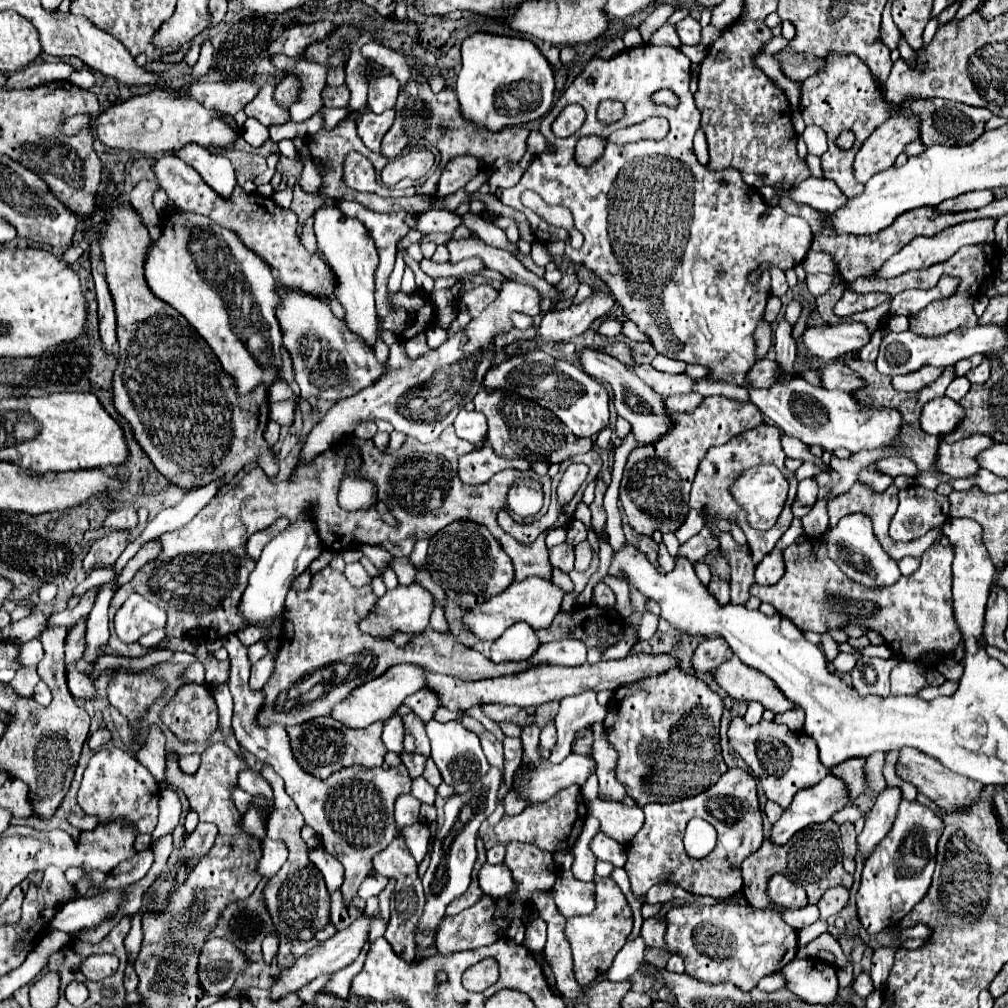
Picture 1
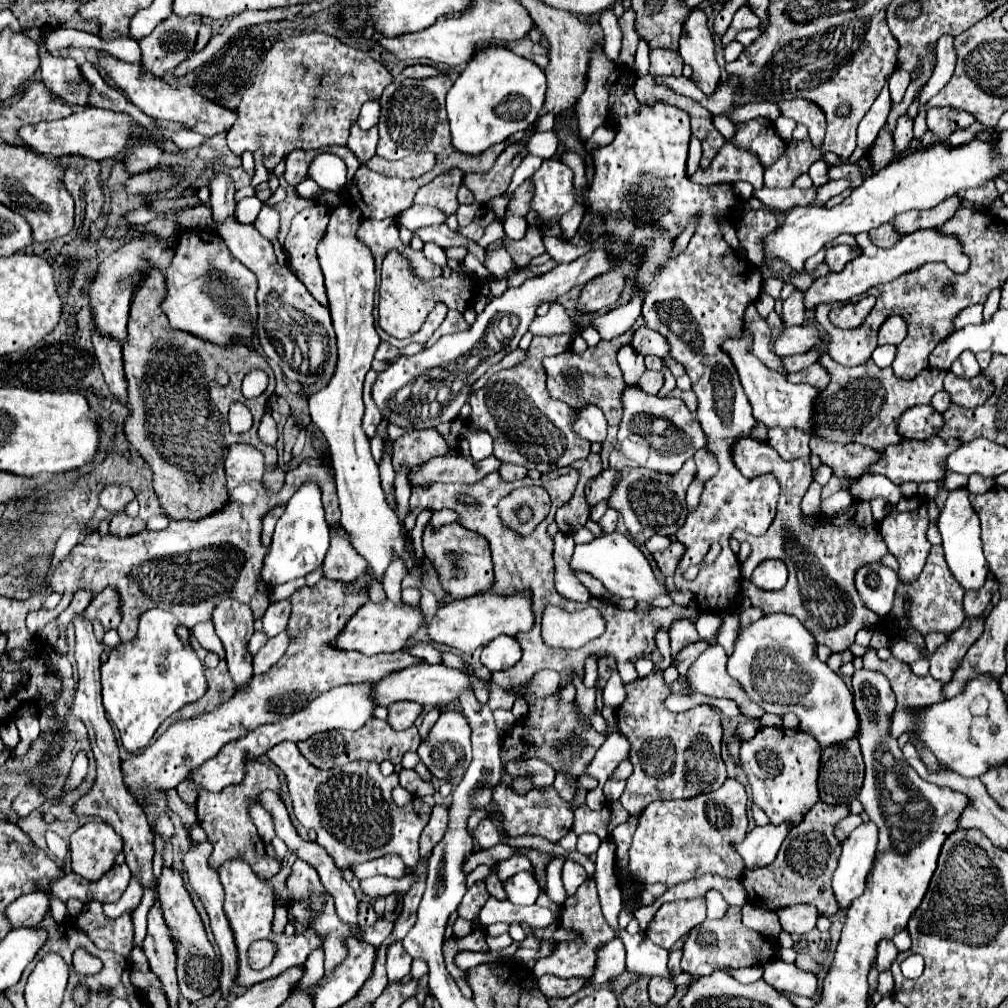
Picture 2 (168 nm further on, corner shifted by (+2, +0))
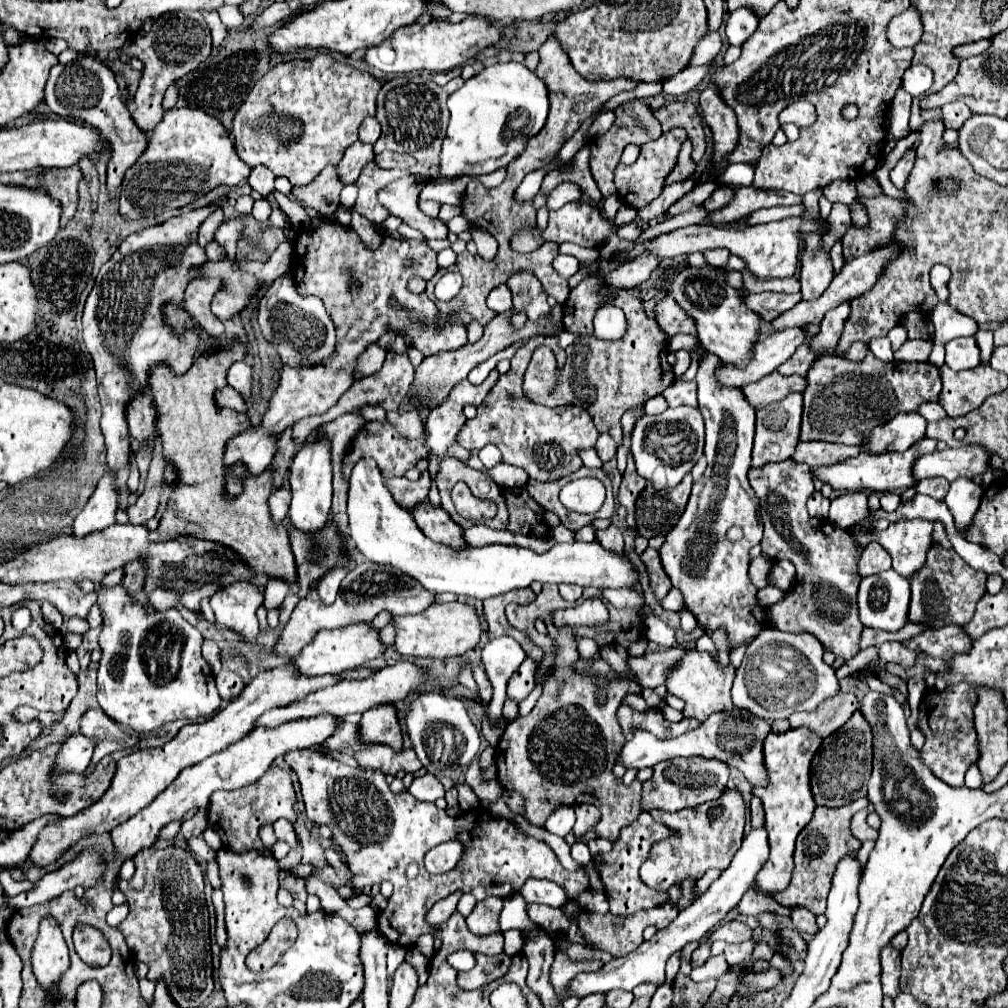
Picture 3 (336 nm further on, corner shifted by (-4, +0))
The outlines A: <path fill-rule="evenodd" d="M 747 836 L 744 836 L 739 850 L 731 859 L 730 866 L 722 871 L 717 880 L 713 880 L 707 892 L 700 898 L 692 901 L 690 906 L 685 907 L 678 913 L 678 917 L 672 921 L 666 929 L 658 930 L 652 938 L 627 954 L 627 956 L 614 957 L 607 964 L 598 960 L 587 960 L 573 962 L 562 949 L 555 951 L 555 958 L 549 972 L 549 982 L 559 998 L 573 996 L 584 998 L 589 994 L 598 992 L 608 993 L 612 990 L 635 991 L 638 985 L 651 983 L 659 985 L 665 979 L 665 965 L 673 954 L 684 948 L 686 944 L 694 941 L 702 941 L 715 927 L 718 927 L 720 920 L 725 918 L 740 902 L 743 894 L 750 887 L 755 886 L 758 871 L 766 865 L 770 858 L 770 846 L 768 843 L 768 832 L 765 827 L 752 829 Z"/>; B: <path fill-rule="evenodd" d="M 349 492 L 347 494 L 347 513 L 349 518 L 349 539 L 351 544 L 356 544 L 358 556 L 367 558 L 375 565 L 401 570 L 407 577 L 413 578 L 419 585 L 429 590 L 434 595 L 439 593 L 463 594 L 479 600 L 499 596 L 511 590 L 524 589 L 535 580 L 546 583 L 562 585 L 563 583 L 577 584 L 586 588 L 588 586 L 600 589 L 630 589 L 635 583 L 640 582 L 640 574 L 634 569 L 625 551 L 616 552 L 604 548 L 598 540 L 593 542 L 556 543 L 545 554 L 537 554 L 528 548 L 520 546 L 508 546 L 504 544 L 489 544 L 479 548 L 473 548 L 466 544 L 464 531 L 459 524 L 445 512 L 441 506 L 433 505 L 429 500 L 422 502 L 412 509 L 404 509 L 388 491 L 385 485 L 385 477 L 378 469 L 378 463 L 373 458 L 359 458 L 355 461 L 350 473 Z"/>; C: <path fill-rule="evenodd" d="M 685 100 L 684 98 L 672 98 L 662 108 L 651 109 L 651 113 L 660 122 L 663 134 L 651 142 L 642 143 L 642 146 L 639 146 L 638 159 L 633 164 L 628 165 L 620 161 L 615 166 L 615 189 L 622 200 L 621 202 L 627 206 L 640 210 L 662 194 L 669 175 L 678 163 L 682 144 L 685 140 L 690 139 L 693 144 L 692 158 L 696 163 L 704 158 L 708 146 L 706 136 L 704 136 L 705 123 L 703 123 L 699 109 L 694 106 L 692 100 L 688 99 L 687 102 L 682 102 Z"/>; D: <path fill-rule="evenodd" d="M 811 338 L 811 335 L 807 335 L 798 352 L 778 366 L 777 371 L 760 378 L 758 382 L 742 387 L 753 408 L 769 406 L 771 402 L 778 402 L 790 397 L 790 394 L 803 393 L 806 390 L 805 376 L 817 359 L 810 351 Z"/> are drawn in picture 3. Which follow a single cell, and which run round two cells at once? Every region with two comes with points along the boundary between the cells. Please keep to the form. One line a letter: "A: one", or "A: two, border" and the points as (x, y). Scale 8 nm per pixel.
A: two, border (603, 965), (594, 971), (580, 973), (568, 986), (566, 995)
B: two, border (410, 510), (417, 527), (427, 537), (452, 546), (455, 549), (464, 549), (467, 545)
C: two, border (663, 132), (675, 125), (680, 125), (689, 138)
D: two, border (777, 370), (782, 374), (798, 373), (804, 376)

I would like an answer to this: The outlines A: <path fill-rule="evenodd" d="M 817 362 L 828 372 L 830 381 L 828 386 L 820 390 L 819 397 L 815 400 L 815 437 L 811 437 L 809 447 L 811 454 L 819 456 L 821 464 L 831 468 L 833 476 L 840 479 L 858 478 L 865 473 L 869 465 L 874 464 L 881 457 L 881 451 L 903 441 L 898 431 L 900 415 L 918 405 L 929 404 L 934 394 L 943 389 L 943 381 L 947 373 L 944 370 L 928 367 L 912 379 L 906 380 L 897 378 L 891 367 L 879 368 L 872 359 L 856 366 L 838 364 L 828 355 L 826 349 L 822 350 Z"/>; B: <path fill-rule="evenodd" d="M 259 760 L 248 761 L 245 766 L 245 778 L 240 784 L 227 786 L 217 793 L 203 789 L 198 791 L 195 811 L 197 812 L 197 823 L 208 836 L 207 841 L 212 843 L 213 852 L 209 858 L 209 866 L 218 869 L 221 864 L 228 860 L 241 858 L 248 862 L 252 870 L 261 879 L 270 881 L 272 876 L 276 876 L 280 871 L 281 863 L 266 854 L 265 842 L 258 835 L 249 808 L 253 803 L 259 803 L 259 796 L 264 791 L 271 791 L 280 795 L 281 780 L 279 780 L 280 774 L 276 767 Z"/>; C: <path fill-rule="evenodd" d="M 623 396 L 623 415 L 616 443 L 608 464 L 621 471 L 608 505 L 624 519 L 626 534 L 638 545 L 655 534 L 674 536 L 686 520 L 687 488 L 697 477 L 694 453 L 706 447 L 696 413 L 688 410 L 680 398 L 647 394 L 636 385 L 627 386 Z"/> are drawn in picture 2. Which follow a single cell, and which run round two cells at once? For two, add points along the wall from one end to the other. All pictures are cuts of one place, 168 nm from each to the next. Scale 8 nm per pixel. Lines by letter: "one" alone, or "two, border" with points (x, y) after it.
A: two, border (815, 437), (840, 444), (857, 442), (880, 452)
B: one
C: two, border (692, 459), (689, 458), (673, 474), (657, 472), (644, 467), (626, 469), (622, 472)

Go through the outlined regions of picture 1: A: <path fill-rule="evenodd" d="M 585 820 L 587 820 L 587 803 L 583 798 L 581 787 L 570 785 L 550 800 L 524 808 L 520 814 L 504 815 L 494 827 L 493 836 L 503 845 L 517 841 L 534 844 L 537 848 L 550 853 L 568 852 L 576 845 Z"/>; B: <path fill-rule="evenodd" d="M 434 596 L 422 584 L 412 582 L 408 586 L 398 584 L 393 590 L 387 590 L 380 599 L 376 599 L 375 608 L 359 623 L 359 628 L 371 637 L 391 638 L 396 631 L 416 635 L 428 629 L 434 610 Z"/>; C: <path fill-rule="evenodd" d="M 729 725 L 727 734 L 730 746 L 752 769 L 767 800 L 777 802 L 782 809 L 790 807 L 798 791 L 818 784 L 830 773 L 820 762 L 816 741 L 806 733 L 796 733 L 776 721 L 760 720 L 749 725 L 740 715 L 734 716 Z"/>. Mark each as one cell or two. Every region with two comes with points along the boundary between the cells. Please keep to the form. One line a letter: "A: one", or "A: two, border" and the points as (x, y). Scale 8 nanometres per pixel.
A: one
B: one
C: one

